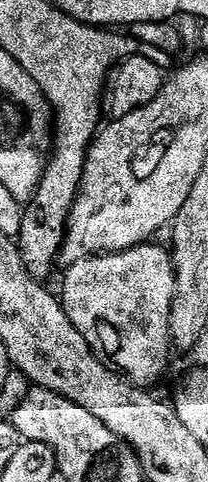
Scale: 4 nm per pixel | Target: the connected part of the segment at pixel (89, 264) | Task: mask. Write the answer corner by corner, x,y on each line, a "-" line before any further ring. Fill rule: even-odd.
157,244
79,260
64,271
65,283
59,289
59,301
71,324
87,340
97,359
142,388
153,388
164,376
169,350
174,349
171,318
177,273
172,253
153,245

